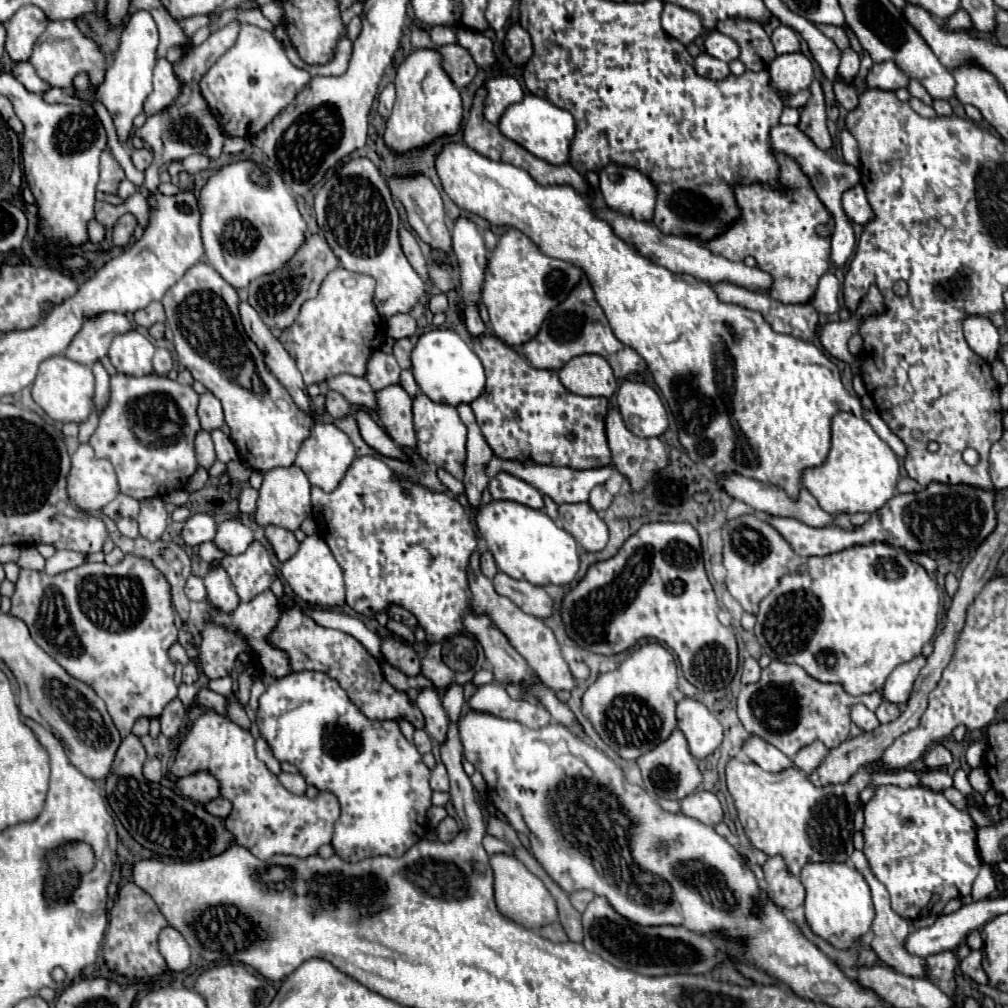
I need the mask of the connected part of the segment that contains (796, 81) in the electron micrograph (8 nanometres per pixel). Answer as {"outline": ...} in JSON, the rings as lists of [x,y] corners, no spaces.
{"outline":[[[802,52],[782,54],[768,66],[770,78],[778,92],[798,92],[808,88],[814,78],[814,66]]]}

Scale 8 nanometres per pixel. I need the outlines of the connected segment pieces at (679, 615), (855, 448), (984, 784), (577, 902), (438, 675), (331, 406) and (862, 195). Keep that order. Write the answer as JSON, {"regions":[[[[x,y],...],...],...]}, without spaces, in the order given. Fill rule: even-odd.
{"regions":[[[[650,522],[632,534],[616,556],[596,562],[586,576],[572,588],[560,606],[560,618],[566,634],[584,650],[596,654],[618,654],[634,646],[640,638],[652,638],[670,646],[680,658],[682,672],[690,684],[700,690],[726,688],[736,674],[736,638],[732,630],[718,620],[718,600],[708,582],[700,552],[700,536],[688,522]]],[[[838,412],[832,418],[832,446],[824,464],[802,472],[802,486],[818,500],[820,508],[836,516],[842,512],[876,512],[894,494],[900,476],[898,458],[892,448],[872,430],[872,426],[850,412]]],[[[974,768],[974,770],[970,770],[968,782],[970,782],[970,786],[974,788],[974,792],[980,792],[980,794],[986,794],[988,788],[990,788],[990,778],[988,778],[988,774],[986,774],[984,768]]],[[[580,890],[580,892],[572,892],[572,894],[570,894],[572,906],[574,906],[578,912],[582,912],[582,910],[588,906],[588,902],[590,902],[592,898],[594,898],[594,894],[588,892],[588,890]]],[[[432,644],[432,646],[428,648],[428,654],[422,658],[422,664],[424,664],[422,674],[424,674],[426,678],[430,678],[438,688],[444,688],[444,686],[448,686],[448,684],[462,684],[462,682],[466,682],[464,676],[452,672],[452,670],[442,662],[440,648],[442,648],[440,644]]],[[[334,390],[326,392],[326,414],[330,414],[332,418],[342,418],[350,412],[350,404],[344,400],[344,396],[340,396]]],[[[852,186],[842,194],[842,208],[846,212],[846,216],[852,222],[860,222],[866,224],[868,220],[872,220],[872,208],[866,200],[866,192],[864,186]]]]}

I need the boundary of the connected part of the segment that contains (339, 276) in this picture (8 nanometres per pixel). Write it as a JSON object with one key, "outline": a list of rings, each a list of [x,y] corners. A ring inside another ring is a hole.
{"outline":[[[342,266],[334,268],[322,282],[320,294],[302,304],[296,322],[286,328],[280,342],[294,356],[304,384],[320,384],[328,376],[352,374],[364,376],[368,356],[380,348],[382,318],[372,302],[374,278],[350,272]]]}

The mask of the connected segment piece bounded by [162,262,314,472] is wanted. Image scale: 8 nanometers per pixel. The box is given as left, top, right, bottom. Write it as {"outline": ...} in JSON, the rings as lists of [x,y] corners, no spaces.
{"outline":[[[206,262],[194,264],[162,298],[162,306],[166,312],[166,322],[174,332],[174,348],[178,354],[178,362],[188,368],[194,380],[202,382],[224,408],[224,420],[230,426],[230,438],[238,448],[240,460],[244,460],[252,470],[268,472],[278,466],[292,466],[296,460],[296,452],[314,426],[312,418],[304,414],[286,392],[286,388],[266,370],[264,356],[252,340],[248,340],[238,314],[238,294],[236,290]]]}

